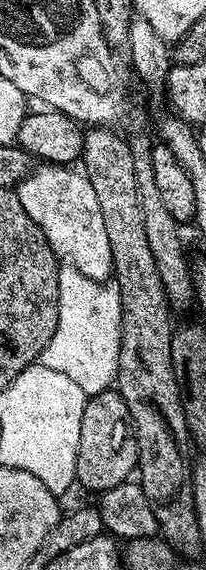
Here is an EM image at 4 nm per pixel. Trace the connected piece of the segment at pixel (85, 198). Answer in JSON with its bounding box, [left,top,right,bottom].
[16,164,113,282]

